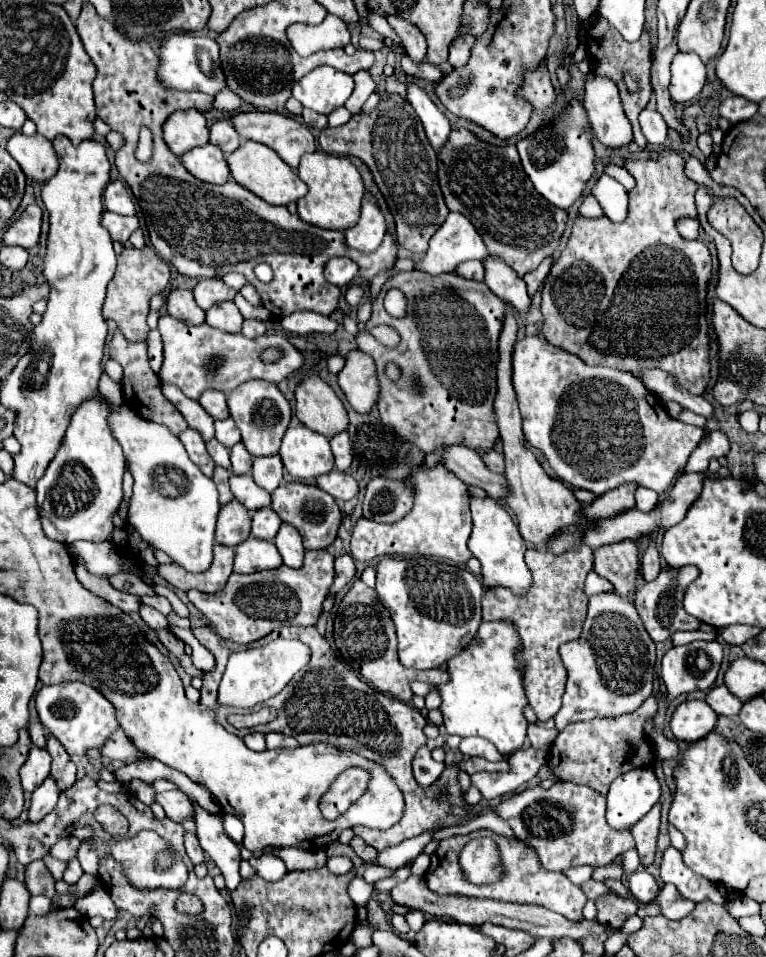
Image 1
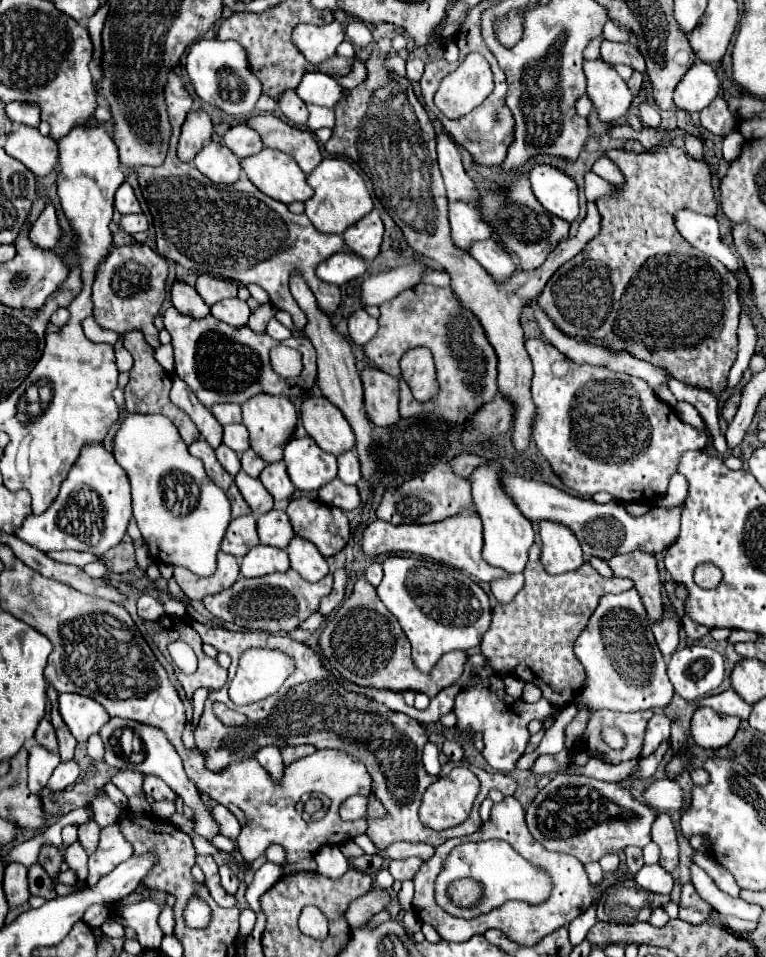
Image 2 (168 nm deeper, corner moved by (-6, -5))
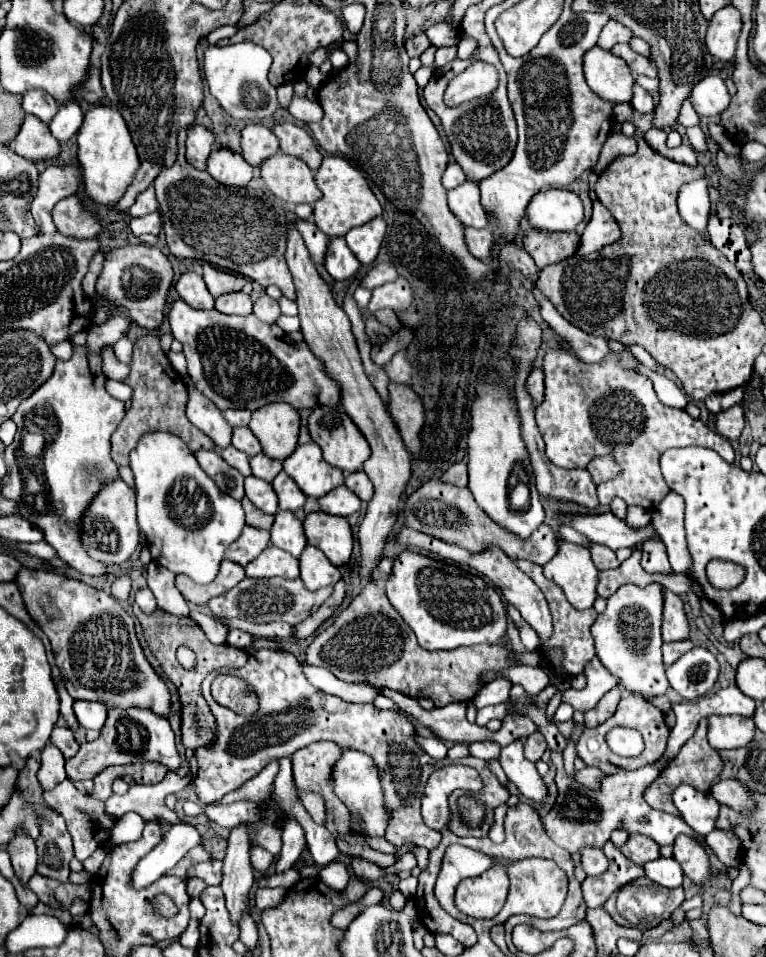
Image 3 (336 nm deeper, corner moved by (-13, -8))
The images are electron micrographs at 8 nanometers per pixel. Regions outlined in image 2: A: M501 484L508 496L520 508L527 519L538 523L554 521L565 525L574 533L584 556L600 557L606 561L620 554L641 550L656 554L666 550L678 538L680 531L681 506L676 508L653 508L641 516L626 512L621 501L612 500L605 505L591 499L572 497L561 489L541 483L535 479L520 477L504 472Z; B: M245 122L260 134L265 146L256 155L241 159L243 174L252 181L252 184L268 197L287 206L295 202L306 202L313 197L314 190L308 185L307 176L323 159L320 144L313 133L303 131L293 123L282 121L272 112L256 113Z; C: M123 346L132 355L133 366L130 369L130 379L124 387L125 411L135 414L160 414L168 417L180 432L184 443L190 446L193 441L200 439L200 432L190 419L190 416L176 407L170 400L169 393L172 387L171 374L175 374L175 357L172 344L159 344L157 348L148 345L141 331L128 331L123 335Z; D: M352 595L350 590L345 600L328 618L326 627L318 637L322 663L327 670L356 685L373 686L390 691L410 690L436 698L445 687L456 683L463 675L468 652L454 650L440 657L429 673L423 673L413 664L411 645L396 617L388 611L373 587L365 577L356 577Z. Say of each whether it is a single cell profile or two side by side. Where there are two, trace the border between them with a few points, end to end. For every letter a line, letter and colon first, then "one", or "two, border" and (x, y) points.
A: one
B: two, border (265, 147), (276, 148), (286, 152), (307, 175)
C: two, border (155, 348), (153, 351), (155, 360), (170, 374)
D: one

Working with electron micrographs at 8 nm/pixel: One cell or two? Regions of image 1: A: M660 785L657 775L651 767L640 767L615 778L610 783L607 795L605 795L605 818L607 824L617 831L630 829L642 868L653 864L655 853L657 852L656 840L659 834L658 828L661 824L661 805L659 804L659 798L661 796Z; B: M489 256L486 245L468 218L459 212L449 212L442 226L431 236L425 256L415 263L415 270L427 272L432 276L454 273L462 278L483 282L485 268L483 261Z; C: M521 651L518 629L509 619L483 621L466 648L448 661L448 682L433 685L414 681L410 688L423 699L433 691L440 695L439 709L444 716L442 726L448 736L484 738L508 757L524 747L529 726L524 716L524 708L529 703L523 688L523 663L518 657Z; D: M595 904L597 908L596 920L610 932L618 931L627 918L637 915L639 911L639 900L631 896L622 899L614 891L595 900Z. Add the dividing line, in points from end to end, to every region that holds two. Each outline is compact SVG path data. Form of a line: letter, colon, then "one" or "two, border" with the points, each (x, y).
A: two, border (658, 803), (644, 815), (630, 829)
B: two, border (482, 262), (478, 259), (462, 261), (455, 268), (454, 272)
C: one
D: one

